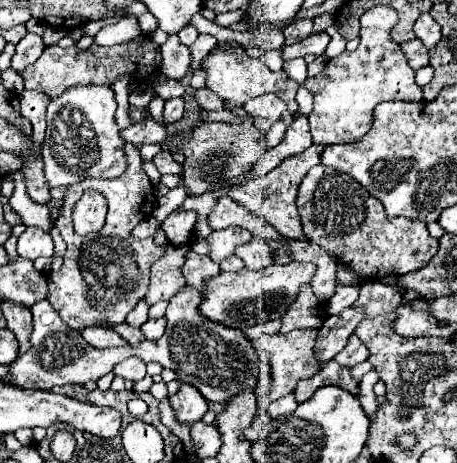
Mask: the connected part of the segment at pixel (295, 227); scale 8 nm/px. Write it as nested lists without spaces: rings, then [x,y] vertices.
[[[311,146],[307,148],[305,152],[301,154],[295,154],[291,158],[287,158],[281,163],[281,166],[273,169],[267,176],[262,179],[252,179],[251,182],[235,188],[229,192],[229,196],[239,202],[239,204],[245,204],[245,208],[249,208],[253,214],[265,218],[269,224],[273,224],[285,238],[291,238],[291,240],[309,240],[305,234],[303,234],[303,228],[301,228],[301,216],[297,212],[297,206],[295,206],[295,200],[297,200],[297,188],[303,180],[303,176],[317,164],[321,164],[321,154],[323,154],[325,146]]]

